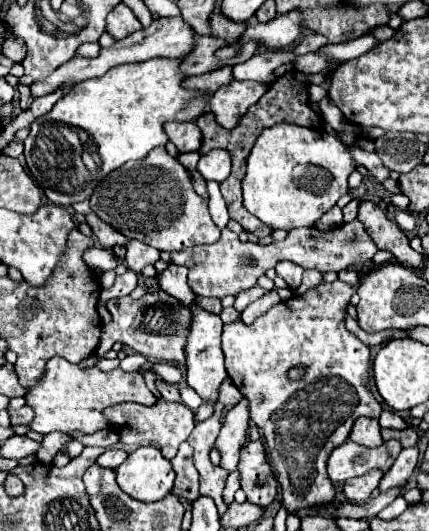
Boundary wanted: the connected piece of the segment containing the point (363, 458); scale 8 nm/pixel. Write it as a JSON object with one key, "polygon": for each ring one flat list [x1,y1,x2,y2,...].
{"polygon":[[345,441,343,445,339,445,329,461,327,461,327,473,329,479,333,483,343,483,351,477,363,475,371,469,381,469,387,471,393,461,397,459,397,455,401,453,401,443,399,441,385,441,381,447,369,449,369,447,361,447,353,441]]}

